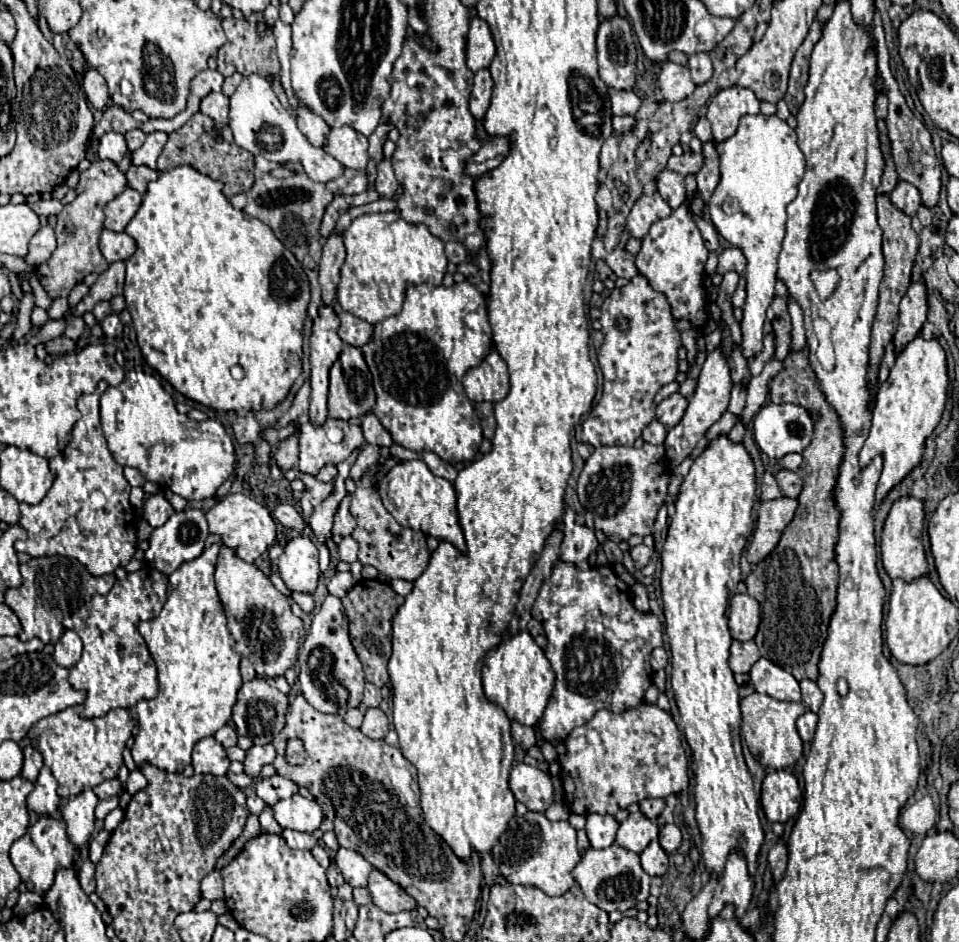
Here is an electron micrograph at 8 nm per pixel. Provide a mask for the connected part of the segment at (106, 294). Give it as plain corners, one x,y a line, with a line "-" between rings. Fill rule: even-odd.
124,261
112,263
104,273
98,275
96,283
90,287
90,293
74,307
70,307
70,315
82,317
86,311
92,311
92,307
98,301
110,301
114,295
122,295
124,287

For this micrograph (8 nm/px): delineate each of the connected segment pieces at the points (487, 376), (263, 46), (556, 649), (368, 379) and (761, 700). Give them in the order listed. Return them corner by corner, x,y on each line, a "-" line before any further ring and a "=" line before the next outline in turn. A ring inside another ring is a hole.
492,347
478,367
466,371
462,379
464,391
470,401
500,401
508,393
508,367
500,353
=
224,19
222,21
224,33
228,37
228,41
218,49
218,71
224,77
230,77
232,73
242,73
242,75
276,75
280,73
280,63
278,63
278,55
276,55
276,43
274,43
274,35
272,29
264,23
248,23
244,19
=
556,561
552,575
540,587
532,615
544,627
544,635
548,639
544,655
556,673
556,687
546,705
548,711
544,711
540,721
540,733
552,745
564,741
574,727
584,725
598,709
610,707
612,693
620,683
622,673
632,663
638,663
632,659
632,655
636,655
636,647
630,641
642,641
646,657
640,659
640,663
648,663
648,655
663,645
663,626
659,617
650,611
642,613
632,605
628,585
616,577
610,565
598,565
582,571
574,563
-
590,623
602,623
606,629
614,629
618,637
628,637
622,653
614,649
602,633
590,633
-
622,665
626,665
623,671
=
346,345
338,361
330,369
330,393
328,393
328,415
334,419
356,419
372,411
376,393
372,387
372,375
358,347
=
752,693
740,701
742,713
741,736
746,741
750,753
762,767
786,769
792,767
802,757
802,739
796,731
796,719
806,711
802,703
776,701
772,697

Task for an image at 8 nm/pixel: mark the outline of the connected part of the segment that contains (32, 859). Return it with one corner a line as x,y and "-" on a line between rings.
42,817
34,825
30,825
26,835
14,841
10,849
10,859
16,871
20,873
22,881
26,883
28,891
34,891
38,895
50,889
50,885
54,883
54,873
60,867
74,863
72,855
74,855
74,847
70,845
70,839
66,837
66,825
62,825
62,819
52,819
52,817

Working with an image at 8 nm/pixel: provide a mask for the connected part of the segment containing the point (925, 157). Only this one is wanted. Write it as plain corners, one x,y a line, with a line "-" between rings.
874,9
874,35
878,39
878,71
882,75
882,83
888,91
888,99
890,99
890,107
888,107
888,117
886,117
886,125
888,125
888,135
890,135
890,143
892,143
892,157
896,163
896,173
900,175
900,179
910,181
912,185
918,187
920,195
922,195
922,203
926,207
934,207
938,203
938,195
940,195
940,173
942,173
942,161
936,157
934,147
932,147
932,137
930,131
924,127
924,123
920,119
916,119
916,115
910,111
910,107
906,105
904,95
898,91
896,79
892,77
890,65
888,65
888,49
886,49
886,41
884,41
884,27
882,27
882,17
880,11

